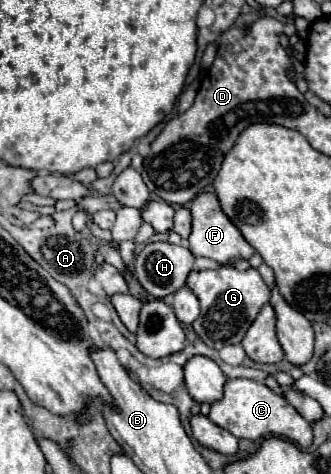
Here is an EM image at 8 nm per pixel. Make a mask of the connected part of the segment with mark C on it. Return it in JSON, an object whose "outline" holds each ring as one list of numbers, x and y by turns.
{"outline":[[235,378,225,382,223,398,211,404,209,420,229,430,235,438,245,438,245,440,261,440,269,436,279,436,279,438,297,442,303,448,307,448,313,440,311,424,283,396,275,394,265,384,249,380,249,378]]}

